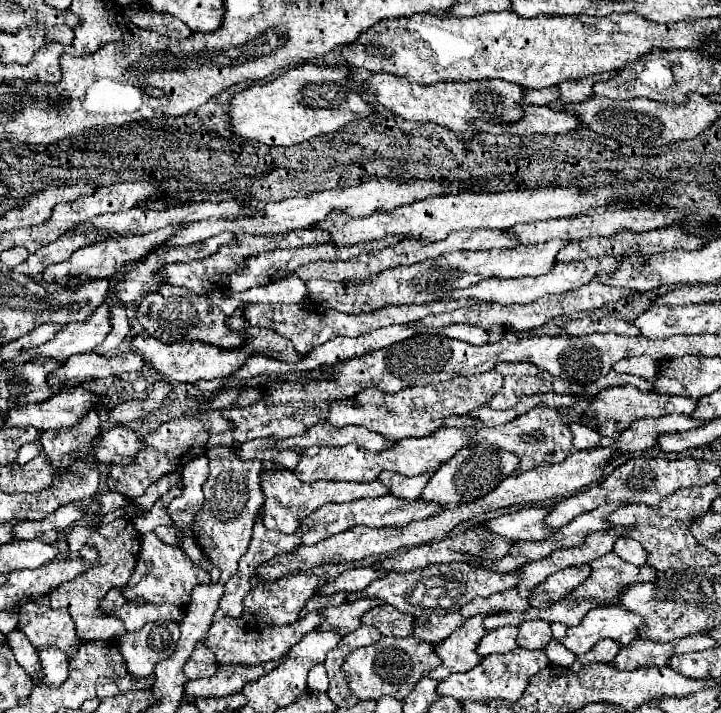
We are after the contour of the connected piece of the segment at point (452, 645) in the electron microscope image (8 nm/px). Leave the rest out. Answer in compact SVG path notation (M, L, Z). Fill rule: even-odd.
M473 616L465 620L461 630L455 630L447 640L435 646L435 654L441 658L441 666L429 670L425 676L441 682L455 672L467 672L479 664L479 656L475 652L479 640L485 636L483 628L485 616Z

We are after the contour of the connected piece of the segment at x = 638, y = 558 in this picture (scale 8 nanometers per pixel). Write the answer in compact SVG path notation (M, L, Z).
M621 537L614 544L613 551L629 563L636 566L645 565L647 552L636 540Z

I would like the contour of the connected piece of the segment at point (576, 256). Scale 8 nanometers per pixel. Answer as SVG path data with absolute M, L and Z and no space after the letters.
M667 226L661 230L649 230L649 232L621 232L615 234L611 238L589 238L585 242L579 240L571 240L569 244L565 244L559 254L557 254L557 262L571 262L571 260L585 260L589 256L593 258L603 258L603 256L629 256L629 254L657 254L657 252L665 252L665 250L673 250L673 248L683 248L683 250L697 250L705 246L705 240L695 238L685 234L681 228L677 226Z

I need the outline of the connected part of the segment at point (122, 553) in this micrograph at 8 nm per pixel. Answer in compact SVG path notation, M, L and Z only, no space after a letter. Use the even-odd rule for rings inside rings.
M101 492L99 494L99 512L93 516L93 522L87 524L87 526L75 526L71 528L71 532L65 534L65 540L67 540L67 546L69 546L69 556L71 560L77 560L79 552L83 546L91 546L99 552L99 566L77 576L75 580L67 580L63 582L61 586L49 590L47 598L51 602L51 608L67 608L75 626L77 626L77 636L83 640L83 642L89 642L89 640L111 640L111 638L119 638L125 634L125 626L119 618L107 618L103 612L101 612L101 600L103 596L113 588L113 586L125 586L129 584L131 580L131 574L135 570L135 564L137 564L137 554L139 554L139 540L141 540L141 534L137 532L135 524L133 524L133 518L137 514L145 514L147 510L133 510L133 502L129 498L125 498L123 494L117 494L117 492ZM109 512L121 512L121 516L117 516L113 522L109 522L107 526L97 526L105 514Z

